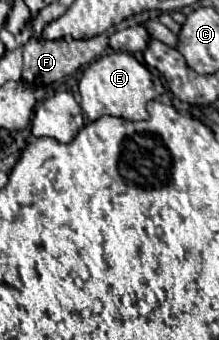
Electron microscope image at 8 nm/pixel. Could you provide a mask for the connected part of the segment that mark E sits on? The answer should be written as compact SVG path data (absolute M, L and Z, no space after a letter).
M111 52L107 56L97 58L83 70L79 80L79 92L81 108L89 120L97 120L105 114L127 120L147 120L149 114L145 106L149 100L155 100L159 94L163 94L163 84L133 54Z

